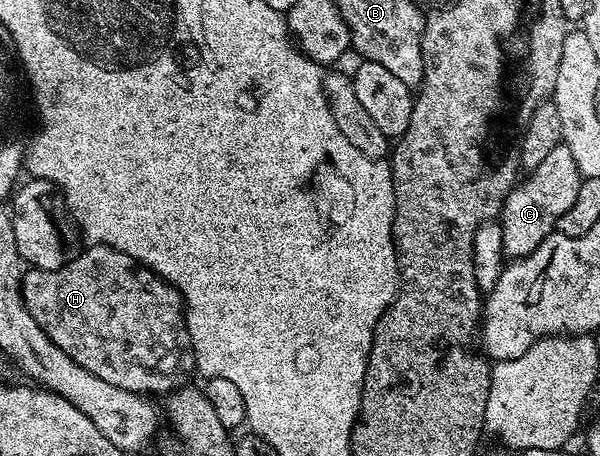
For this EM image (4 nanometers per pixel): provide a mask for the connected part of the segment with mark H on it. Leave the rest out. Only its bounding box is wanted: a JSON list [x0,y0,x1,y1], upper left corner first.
[20,245,190,393]

